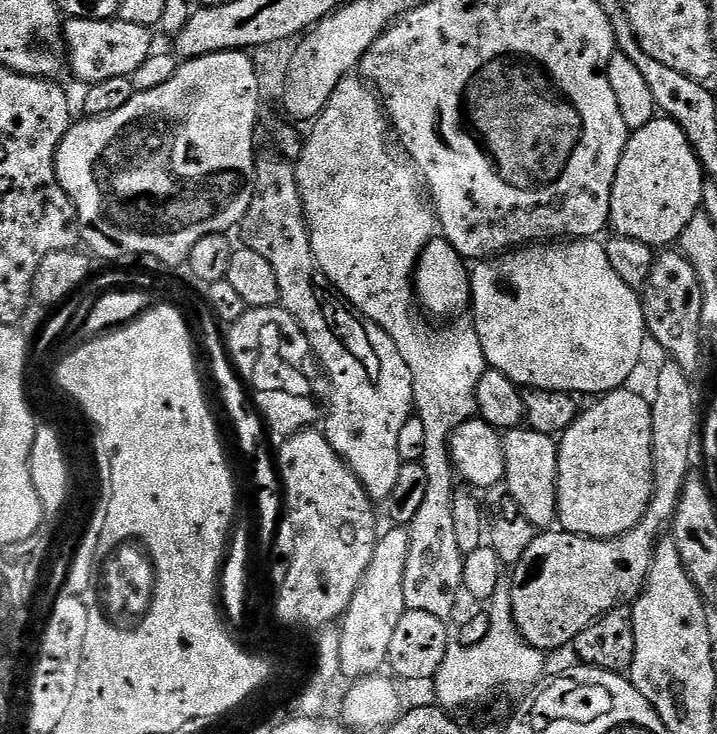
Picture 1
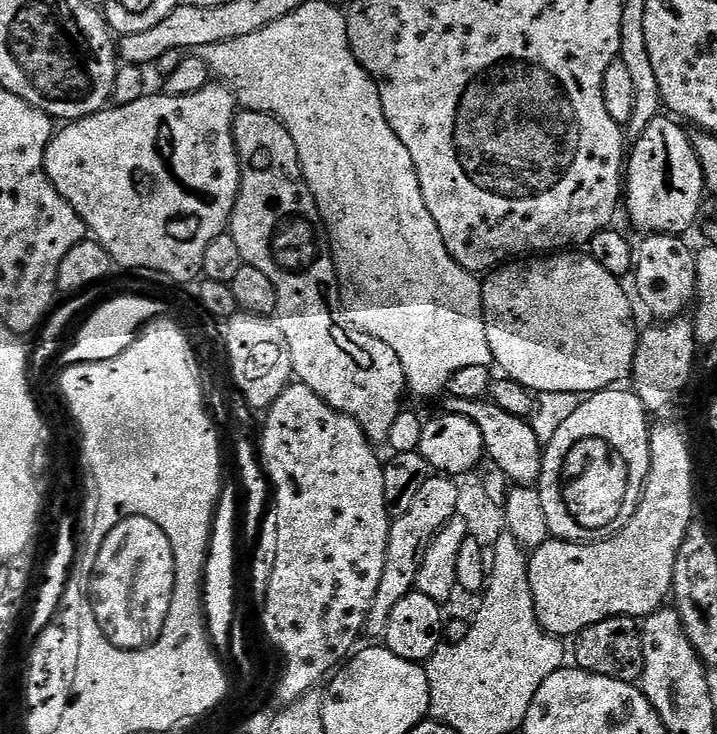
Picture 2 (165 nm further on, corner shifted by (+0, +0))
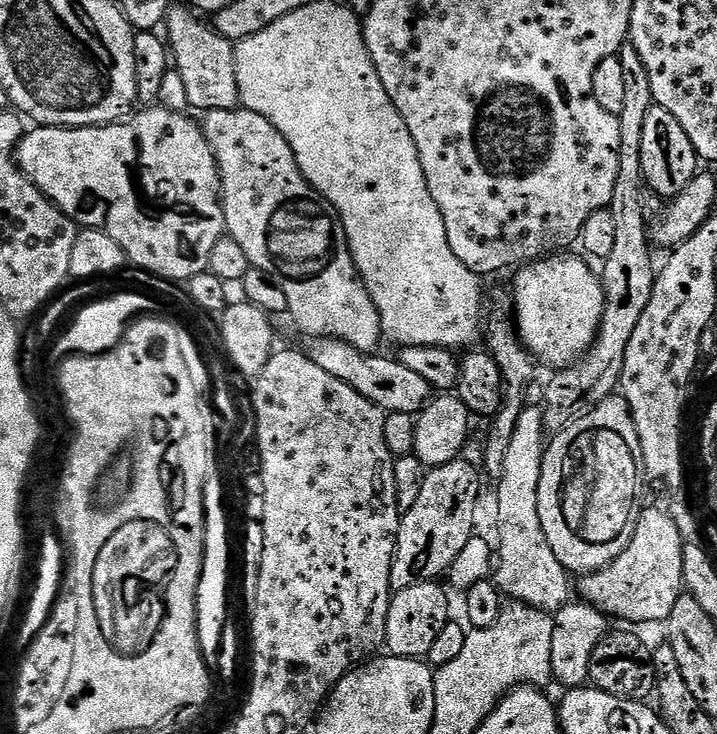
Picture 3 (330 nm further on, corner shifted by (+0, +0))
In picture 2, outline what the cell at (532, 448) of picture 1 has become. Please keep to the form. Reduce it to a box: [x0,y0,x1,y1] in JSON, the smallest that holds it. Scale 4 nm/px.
[458,402,545,486]

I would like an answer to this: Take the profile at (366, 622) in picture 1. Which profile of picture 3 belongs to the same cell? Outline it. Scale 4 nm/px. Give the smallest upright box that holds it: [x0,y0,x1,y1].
[390,458,482,593]

